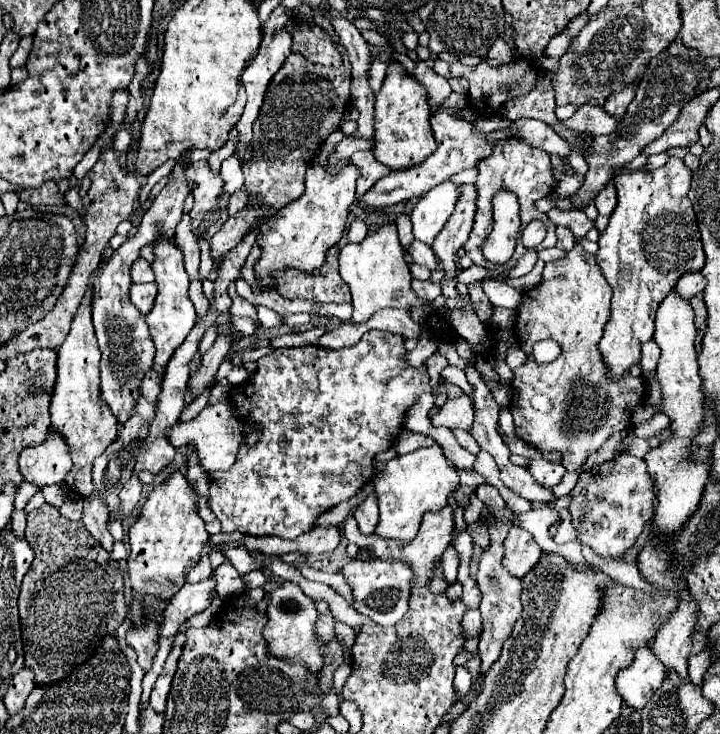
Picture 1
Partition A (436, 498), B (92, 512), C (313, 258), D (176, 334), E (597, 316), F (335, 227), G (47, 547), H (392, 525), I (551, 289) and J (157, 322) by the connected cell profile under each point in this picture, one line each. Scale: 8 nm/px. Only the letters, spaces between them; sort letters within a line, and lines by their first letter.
A H
B
C F
D J
E I
G

